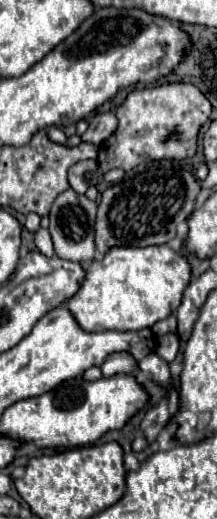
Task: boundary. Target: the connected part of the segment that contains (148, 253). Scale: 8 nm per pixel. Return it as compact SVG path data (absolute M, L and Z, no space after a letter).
M170 245L110 249L100 261L86 267L84 285L66 305L84 331L136 331L170 317L180 307L190 279L188 259Z

